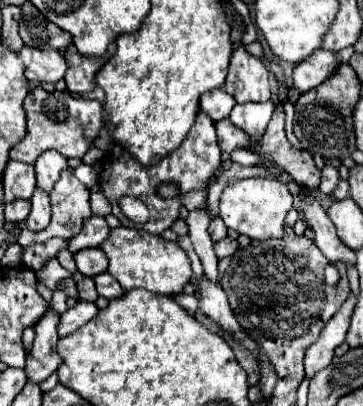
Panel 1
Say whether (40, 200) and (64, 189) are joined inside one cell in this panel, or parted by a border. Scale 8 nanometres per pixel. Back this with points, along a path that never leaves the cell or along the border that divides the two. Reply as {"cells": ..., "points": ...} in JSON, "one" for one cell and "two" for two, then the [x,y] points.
{"cells":"two","points":[[25,226],[32,231],[41,231],[50,225],[52,210],[49,193]]}

